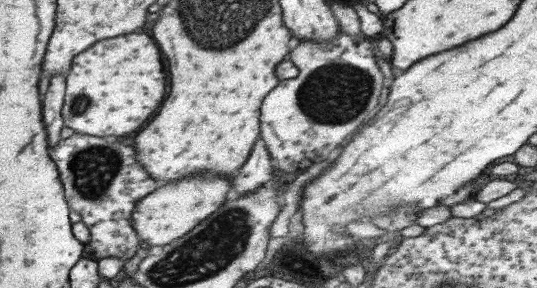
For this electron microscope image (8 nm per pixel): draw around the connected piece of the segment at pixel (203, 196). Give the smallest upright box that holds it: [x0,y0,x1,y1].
[130,176,229,246]

